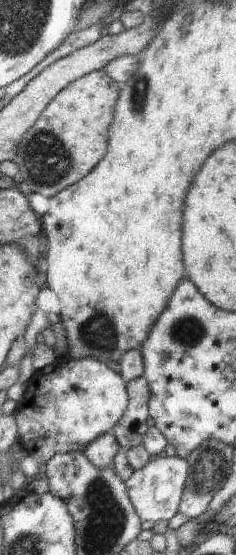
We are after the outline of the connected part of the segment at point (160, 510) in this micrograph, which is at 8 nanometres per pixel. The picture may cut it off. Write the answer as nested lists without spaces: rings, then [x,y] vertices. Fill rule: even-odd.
[[[164,454],[154,456],[145,467],[135,469],[131,475],[124,480],[127,488],[128,499],[132,502],[140,521],[167,521],[177,513],[181,499],[181,492],[186,484],[189,465],[185,459],[179,456],[166,456]]]

